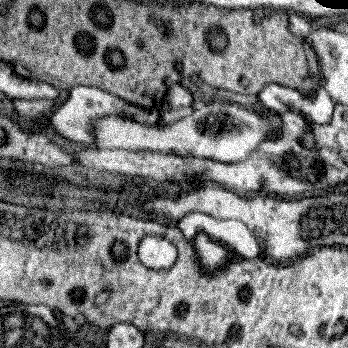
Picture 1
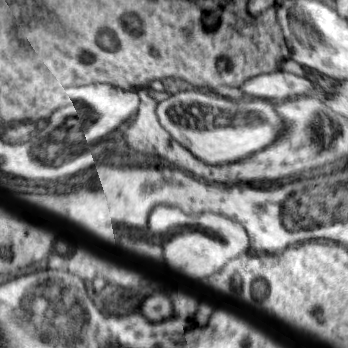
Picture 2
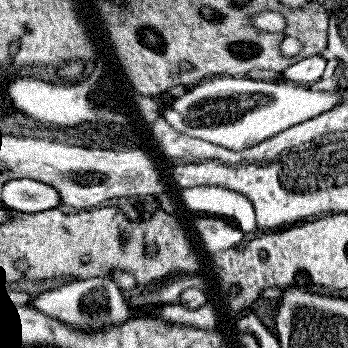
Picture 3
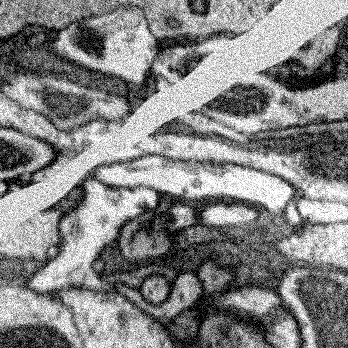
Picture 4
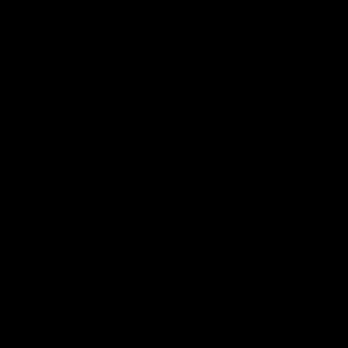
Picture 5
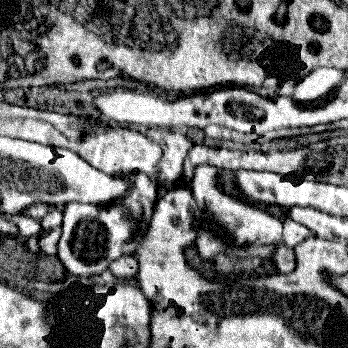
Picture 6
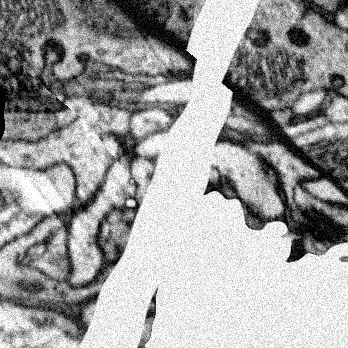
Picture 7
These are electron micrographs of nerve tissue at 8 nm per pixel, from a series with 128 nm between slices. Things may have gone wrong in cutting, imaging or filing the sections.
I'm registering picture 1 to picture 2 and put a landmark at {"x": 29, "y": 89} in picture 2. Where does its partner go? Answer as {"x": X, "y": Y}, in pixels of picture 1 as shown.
{"x": 50, "y": 56}

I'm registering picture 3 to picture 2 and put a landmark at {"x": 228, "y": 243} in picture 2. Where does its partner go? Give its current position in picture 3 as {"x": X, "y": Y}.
{"x": 237, "y": 227}

